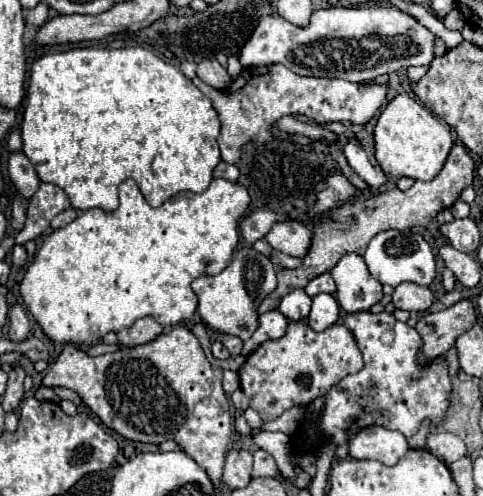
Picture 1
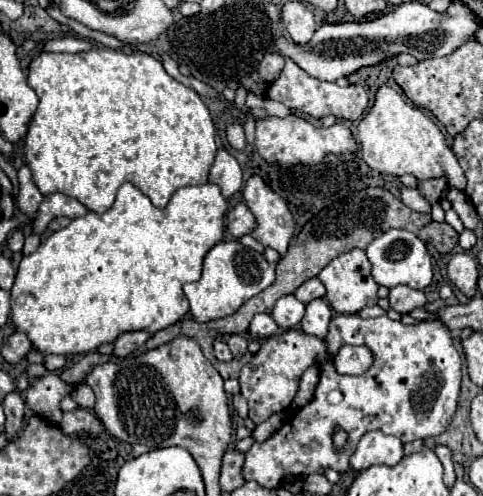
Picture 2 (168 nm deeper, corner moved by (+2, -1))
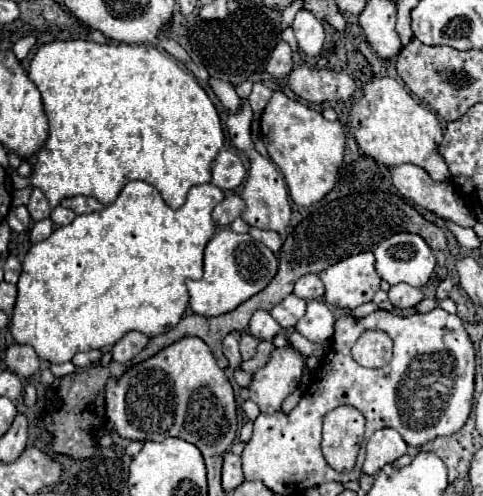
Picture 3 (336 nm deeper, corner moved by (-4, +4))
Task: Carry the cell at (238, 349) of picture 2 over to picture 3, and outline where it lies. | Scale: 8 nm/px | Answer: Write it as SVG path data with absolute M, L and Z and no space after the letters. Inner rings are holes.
M243 333L241 339L239 339L239 347L241 347L241 355L243 355L243 361L251 359L255 353L257 353L257 339L251 337L249 333Z

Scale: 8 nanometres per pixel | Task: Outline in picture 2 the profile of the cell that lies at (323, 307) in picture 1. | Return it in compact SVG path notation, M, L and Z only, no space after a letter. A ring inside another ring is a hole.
M315 298L307 304L307 312L301 320L301 330L305 334L313 334L317 338L327 336L327 326L331 322L331 306L327 304L325 298Z

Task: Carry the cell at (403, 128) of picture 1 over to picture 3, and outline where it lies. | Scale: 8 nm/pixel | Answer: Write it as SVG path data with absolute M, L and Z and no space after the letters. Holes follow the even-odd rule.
M381 77L381 81L371 81L359 91L359 99L353 103L349 121L353 127L355 141L359 147L373 157L375 161L397 167L403 163L413 163L423 167L435 181L447 181L447 165L439 157L439 141L443 139L443 129L437 121L437 115L421 105L409 89L405 89L393 77Z

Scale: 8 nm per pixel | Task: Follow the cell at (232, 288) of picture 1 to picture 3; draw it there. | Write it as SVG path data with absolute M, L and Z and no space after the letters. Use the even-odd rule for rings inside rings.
M229 227L217 231L207 247L203 261L203 277L199 281L187 281L189 307L203 317L217 317L233 311L243 301L263 291L277 273L277 259L261 241L255 241L247 233L233 233Z

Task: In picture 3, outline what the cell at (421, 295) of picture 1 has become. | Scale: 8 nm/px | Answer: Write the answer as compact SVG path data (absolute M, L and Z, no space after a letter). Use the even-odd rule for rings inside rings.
M399 283L399 285L393 285L389 289L389 301L393 303L393 307L415 307L419 301L423 299L423 293L421 289L417 287L411 287L407 283Z

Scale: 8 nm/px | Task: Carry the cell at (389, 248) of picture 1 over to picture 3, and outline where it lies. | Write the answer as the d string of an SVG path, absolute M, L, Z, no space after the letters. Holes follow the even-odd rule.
M395 233L375 249L375 271L389 285L409 283L423 287L435 267L435 255L423 237Z

